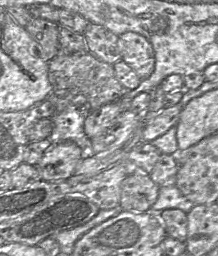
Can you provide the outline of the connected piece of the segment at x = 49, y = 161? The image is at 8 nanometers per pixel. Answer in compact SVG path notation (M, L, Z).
M66 140L52 145L37 163L36 168L43 181L63 181L74 174L82 158L82 149L75 142Z

